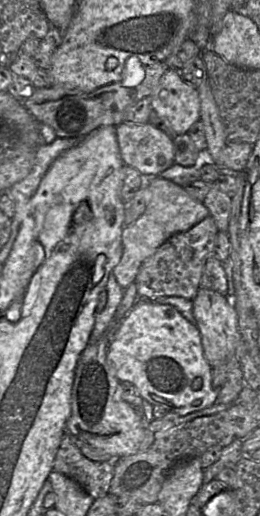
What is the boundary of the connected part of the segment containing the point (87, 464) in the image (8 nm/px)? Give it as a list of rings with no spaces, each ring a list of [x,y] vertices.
[[[65,433],[54,460],[53,470],[76,481],[95,500],[109,493],[114,462],[88,459],[72,441],[72,436]]]

